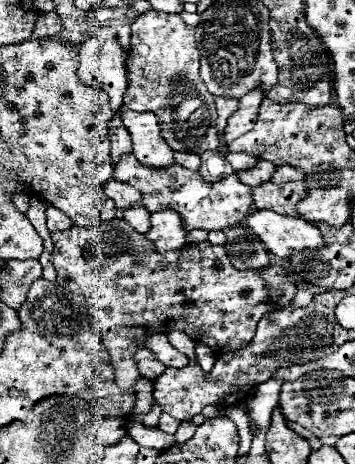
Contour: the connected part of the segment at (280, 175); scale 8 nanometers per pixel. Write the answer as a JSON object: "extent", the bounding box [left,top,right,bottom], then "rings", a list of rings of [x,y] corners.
{"extent":[273,166,305,184],"rings":[[[279,166],[277,174],[273,176],[275,184],[283,184],[283,182],[291,182],[291,180],[303,180],[305,172],[301,172],[301,168],[293,168],[293,166]]]}

